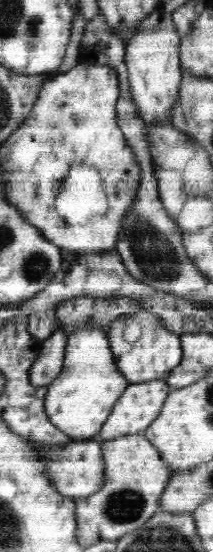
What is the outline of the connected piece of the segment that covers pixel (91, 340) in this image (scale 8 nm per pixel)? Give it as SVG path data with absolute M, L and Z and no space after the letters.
M77 327L69 333L62 366L61 374L47 387L45 411L49 421L73 440L91 439L100 432L130 383L117 368L107 332L103 329Z

